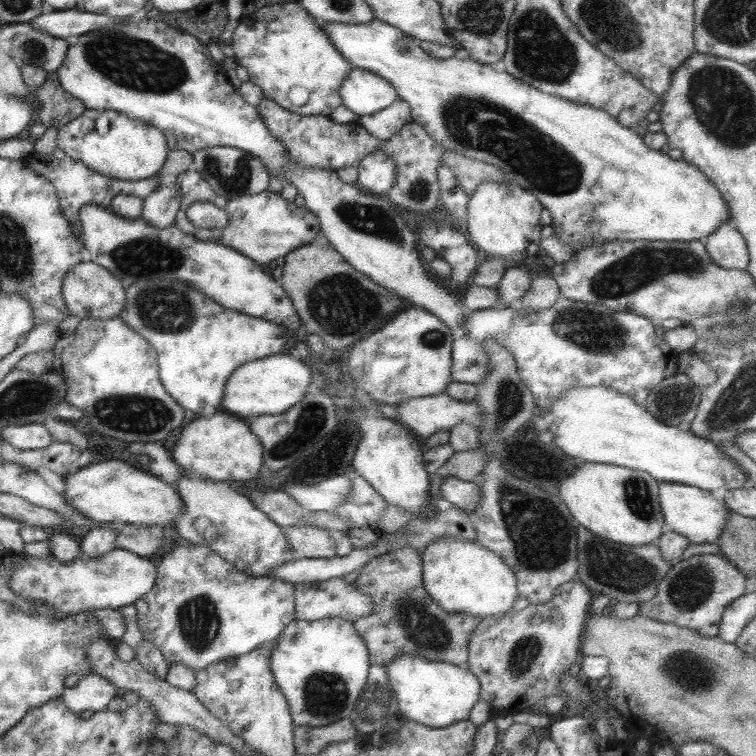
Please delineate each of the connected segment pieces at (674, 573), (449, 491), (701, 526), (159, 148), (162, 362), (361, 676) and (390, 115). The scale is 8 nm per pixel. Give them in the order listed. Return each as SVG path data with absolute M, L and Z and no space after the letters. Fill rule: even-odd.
M702 554L674 563L657 584L656 594L648 602L639 604L640 615L657 622L674 624L694 630L704 637L717 637L726 607L744 594L748 579L736 566L713 554Z
M454 477L445 478L440 485L440 492L441 498L469 515L477 509L481 500L481 490L473 480L466 482Z
M659 483L659 505L665 528L681 534L689 544L714 543L714 540L720 536L730 513L727 506L714 499L710 491L676 483Z
M86 109L75 119L57 128L56 144L64 155L86 165L90 170L122 181L140 181L154 177L162 169L170 152L161 130L148 122L132 120L114 110ZM98 120L106 122L109 128L106 134L98 134Z
M162 280L136 282L128 286L125 294L125 307L119 316L140 336L144 337L157 352L159 379L166 392L184 410L194 412L195 416L208 418L221 408L224 384L239 366L259 358L269 357L283 352L291 338L286 327L248 316L244 313L228 310L210 297L194 290L186 282L164 282Z
M294 619L272 643L270 671L284 695L295 726L321 727L349 716L367 681L370 656L352 622Z
M400 99L374 114L357 117L356 122L374 138L388 141L411 121L410 109L409 104Z

